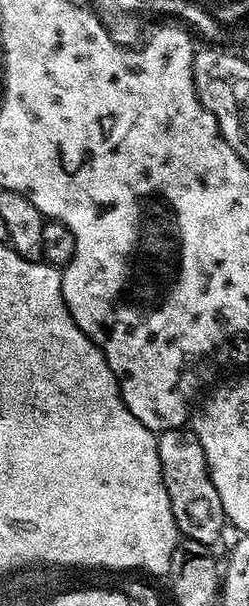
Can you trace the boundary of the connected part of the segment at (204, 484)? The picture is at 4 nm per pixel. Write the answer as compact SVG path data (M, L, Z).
M176 427L157 435L157 448L163 485L171 501L171 513L175 513L178 532L191 541L216 544L227 520L223 501L219 501L219 489L215 489L215 481L211 481L207 453L203 453L199 437L191 429Z

